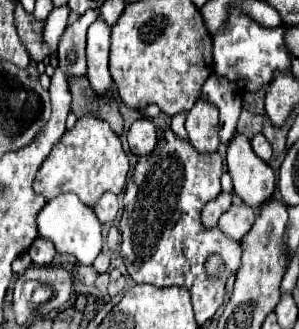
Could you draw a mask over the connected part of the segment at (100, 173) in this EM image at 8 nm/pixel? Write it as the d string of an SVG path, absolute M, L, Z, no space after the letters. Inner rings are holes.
M84 116L74 124L72 130L66 130L58 144L54 144L48 160L44 160L36 172L34 188L48 200L62 192L74 192L84 204L92 206L104 192L120 194L126 186L128 170L128 156L122 150L120 138L112 132L108 122Z

